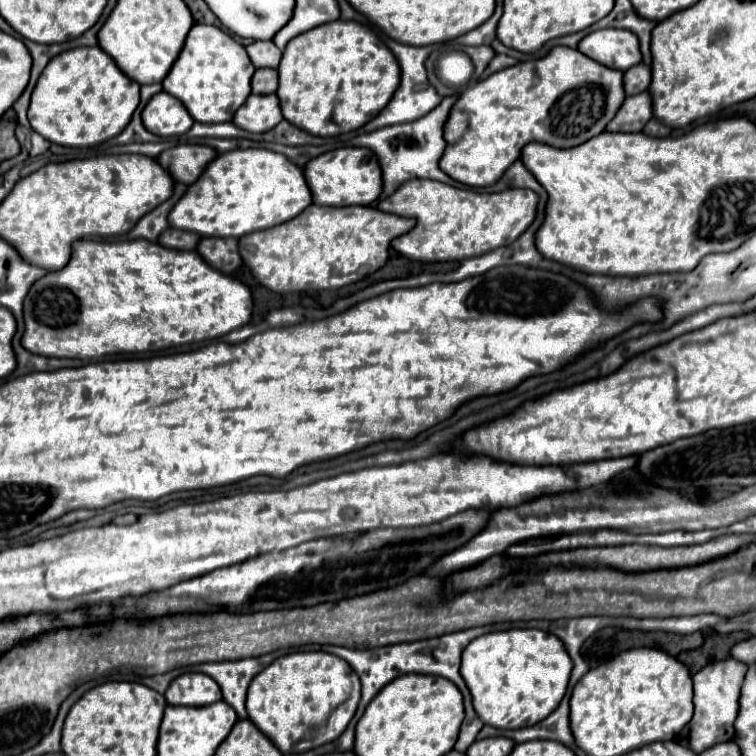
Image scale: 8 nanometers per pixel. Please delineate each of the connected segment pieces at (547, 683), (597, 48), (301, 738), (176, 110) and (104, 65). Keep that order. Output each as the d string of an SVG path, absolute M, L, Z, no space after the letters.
M513 628L507 632L483 634L463 650L463 662L461 662L461 676L465 678L467 688L471 692L475 712L485 724L495 728L525 728L547 718L565 696L571 670L573 670L573 662L563 642L555 634L537 628L529 628L529 630Z
M605 28L587 34L579 42L579 50L595 62L617 70L629 70L641 62L637 36L619 28Z
M295 652L277 658L273 664L269 664L257 678L253 678L249 686L249 698L247 698L247 712L249 720L283 752L305 752L311 748L317 748L321 744L327 744L343 734L347 724L351 722L357 704L361 700L361 682L357 674L353 674L353 668L327 652Z
M167 92L155 94L143 108L143 124L157 136L179 136L193 126L193 118L181 104Z
M99 46L73 48L55 56L43 70L29 106L29 122L49 142L81 148L117 136L139 106L139 84L127 78Z

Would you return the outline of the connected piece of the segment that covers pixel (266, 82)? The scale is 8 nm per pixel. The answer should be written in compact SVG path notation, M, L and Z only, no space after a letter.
M265 68L265 70L257 70L253 76L253 94L273 94L277 90L279 84L279 74L275 68Z

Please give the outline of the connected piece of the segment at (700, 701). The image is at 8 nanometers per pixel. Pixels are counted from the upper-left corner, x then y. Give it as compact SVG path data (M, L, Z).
M727 658L727 660L717 660L717 662L707 664L693 676L695 714L693 714L691 722L685 726L685 730L679 734L679 742L683 746L701 754L703 750L707 750L719 742L729 742L735 738L733 722L739 712L739 694L741 694L745 672L747 672L747 666L743 662L737 662L735 658Z

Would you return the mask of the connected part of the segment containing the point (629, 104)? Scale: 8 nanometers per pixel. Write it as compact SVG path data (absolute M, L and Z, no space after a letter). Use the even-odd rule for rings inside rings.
M649 92L627 96L615 118L609 122L607 132L641 132L653 116L653 102Z

